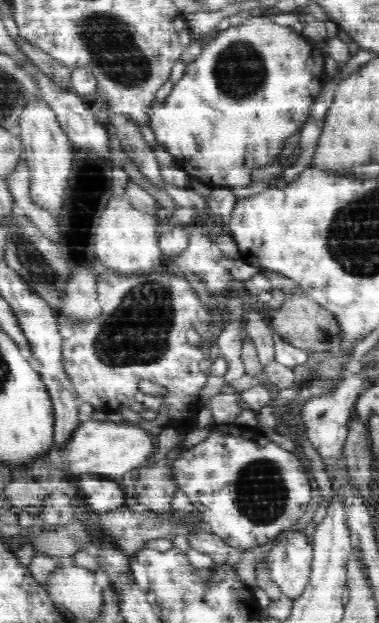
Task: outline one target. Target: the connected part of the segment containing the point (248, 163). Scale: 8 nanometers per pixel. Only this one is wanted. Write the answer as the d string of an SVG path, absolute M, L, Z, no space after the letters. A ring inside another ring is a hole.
M254 16L248 22L244 21L242 25L229 27L226 30L214 33L212 37L209 37L209 41L204 41L200 56L186 64L184 75L175 83L167 98L163 102L154 102L154 106L152 106L151 121L148 122L148 125L154 132L157 144L166 147L166 150L175 158L175 166L182 168L191 178L196 178L202 184L209 185L212 188L247 187L252 182L250 178L254 170L274 164L280 158L286 140L290 136L294 136L296 132L300 132L300 129L306 124L308 116L310 116L310 108L312 108L314 100L320 96L322 87L326 82L325 56L321 49L290 27L280 26L272 20L273 18L268 18L268 16Z

